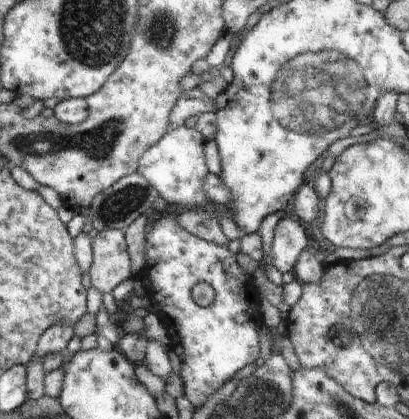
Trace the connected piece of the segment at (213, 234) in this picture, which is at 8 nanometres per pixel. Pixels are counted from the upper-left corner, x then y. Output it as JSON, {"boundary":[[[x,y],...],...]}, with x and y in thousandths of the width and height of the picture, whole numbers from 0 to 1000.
{"boundary":[[[465,496],[465,501],[450,501],[445,511],[438,511],[433,523],[465,558],[474,558],[484,568],[523,578],[523,582],[538,582],[538,587],[557,582],[548,558],[543,558],[535,525],[513,506]]]}

